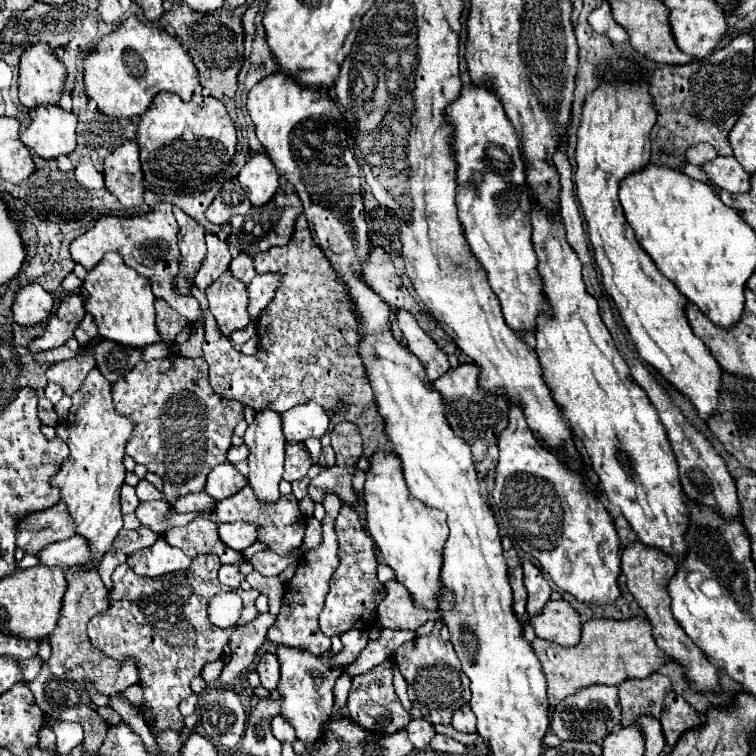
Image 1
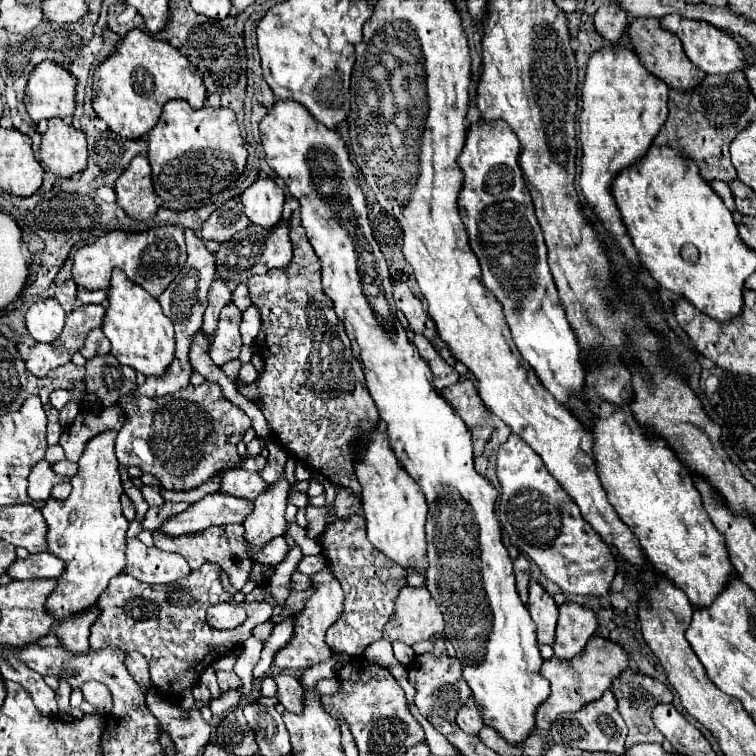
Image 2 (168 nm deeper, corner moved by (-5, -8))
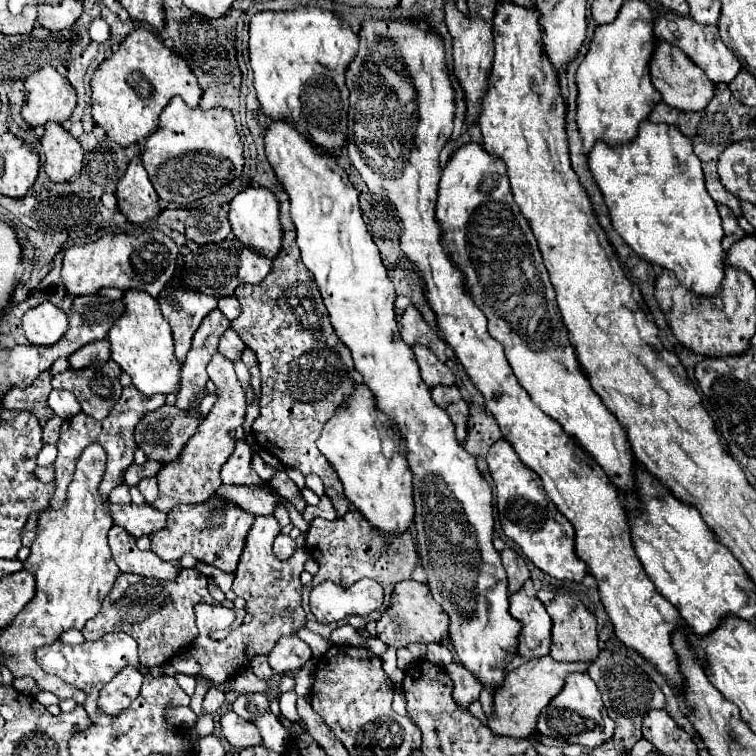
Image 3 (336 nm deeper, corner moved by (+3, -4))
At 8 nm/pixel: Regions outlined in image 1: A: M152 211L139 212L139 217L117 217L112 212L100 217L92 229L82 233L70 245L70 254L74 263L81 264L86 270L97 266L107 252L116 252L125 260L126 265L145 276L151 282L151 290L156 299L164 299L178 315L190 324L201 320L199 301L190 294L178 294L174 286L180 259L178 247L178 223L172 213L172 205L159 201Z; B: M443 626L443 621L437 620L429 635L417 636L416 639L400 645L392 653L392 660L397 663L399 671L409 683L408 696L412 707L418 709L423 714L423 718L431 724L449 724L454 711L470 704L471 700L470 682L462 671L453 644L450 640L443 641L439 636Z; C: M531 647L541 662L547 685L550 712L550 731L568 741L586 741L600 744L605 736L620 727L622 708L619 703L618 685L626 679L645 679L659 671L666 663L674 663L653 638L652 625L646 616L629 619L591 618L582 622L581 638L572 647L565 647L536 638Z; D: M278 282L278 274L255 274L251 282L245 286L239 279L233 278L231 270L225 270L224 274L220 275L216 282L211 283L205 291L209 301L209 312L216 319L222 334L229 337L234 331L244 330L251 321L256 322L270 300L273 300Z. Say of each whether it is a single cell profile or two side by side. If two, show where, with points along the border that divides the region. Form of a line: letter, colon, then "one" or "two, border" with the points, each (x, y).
A: one
B: one
C: two, border (617, 686), (602, 683), (583, 686), (573, 694), (567, 695), (551, 709)
D: two, border (247, 286), (248, 302), (246, 309), (252, 320)

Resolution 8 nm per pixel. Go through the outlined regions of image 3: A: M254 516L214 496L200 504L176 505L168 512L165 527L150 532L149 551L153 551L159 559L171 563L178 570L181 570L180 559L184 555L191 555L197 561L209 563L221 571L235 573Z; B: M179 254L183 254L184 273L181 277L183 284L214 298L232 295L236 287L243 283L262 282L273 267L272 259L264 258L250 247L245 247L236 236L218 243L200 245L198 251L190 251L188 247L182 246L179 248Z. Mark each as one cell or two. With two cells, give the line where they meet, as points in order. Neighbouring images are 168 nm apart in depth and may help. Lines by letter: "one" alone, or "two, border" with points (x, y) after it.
A: one
B: one

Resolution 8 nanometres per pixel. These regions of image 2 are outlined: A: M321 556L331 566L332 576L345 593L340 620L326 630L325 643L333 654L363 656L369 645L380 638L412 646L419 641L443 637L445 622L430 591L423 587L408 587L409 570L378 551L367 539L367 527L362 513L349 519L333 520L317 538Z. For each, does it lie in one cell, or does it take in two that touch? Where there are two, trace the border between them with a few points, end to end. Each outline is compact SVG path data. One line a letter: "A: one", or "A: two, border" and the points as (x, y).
A: two, border (406, 586), (398, 592), (393, 610), (382, 628), (383, 637)

